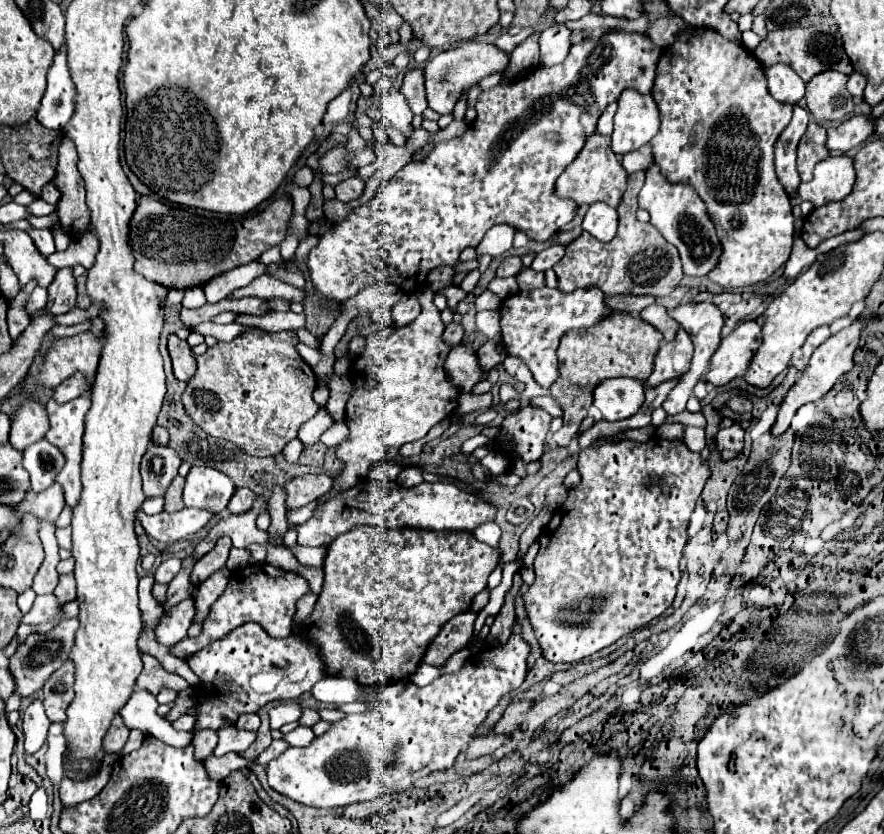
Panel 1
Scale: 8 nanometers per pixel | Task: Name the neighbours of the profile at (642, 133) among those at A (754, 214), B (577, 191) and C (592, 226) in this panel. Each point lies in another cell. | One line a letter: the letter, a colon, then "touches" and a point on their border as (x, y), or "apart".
A: touches (658, 114)
B: touches (611, 147)
C: apart

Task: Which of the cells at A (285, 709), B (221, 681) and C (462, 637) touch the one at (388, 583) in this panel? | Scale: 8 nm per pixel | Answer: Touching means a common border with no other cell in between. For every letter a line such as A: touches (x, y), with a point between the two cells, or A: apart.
A: apart
B: touches (316, 650)
C: touches (440, 629)

